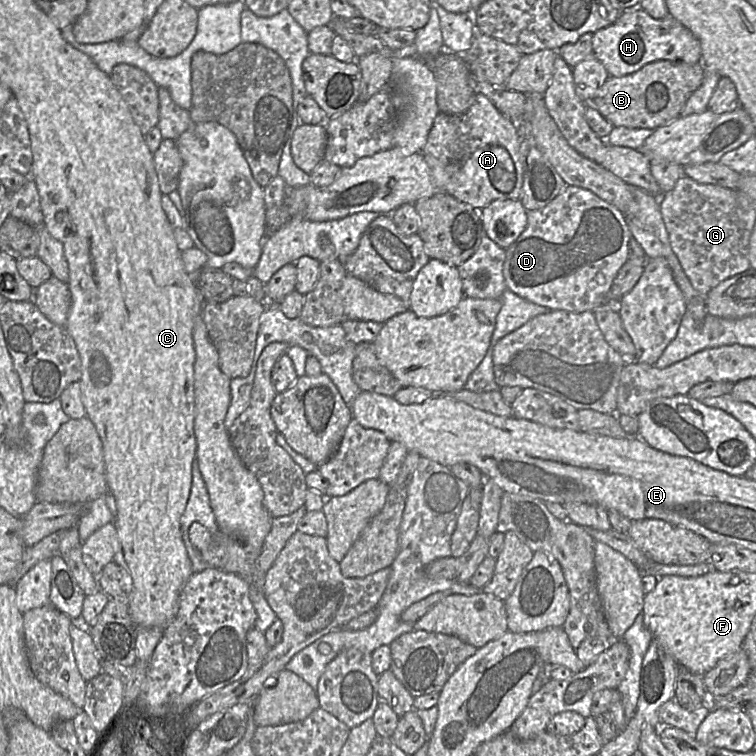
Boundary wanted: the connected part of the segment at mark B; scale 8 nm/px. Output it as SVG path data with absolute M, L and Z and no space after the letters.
M656 60L636 72L609 77L591 100L600 114L614 127L657 129L681 116L683 107L705 77L701 63Z

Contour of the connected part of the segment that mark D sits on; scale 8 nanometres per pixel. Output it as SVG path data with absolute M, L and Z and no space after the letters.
M566 186L545 207L528 212L526 229L505 249L503 274L507 290L549 310L594 312L603 307L614 278L629 259L631 236L628 219L615 206L587 189Z

